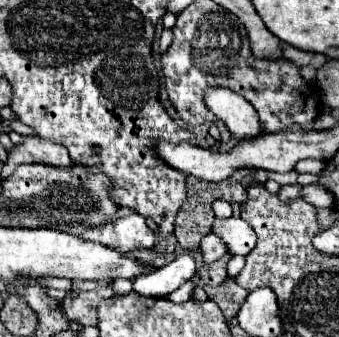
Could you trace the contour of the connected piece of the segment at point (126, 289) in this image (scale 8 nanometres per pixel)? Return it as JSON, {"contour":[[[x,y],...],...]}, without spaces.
{"contour":[[[117,278],[112,282],[112,288],[115,296],[123,296],[129,294],[133,290],[133,283],[128,279]]]}

